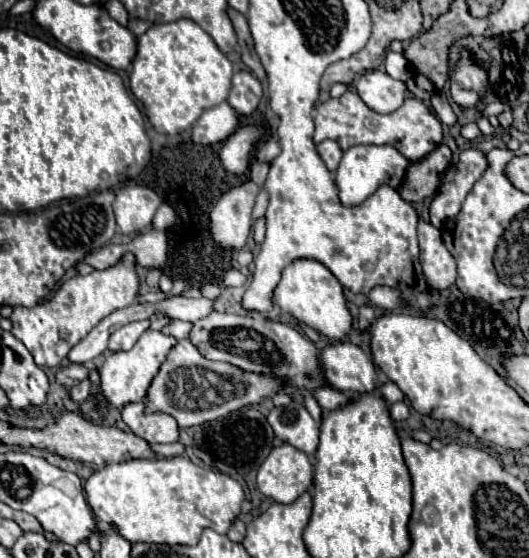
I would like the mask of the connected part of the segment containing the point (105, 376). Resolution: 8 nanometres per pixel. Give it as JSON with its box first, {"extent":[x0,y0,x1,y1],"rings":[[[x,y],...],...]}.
{"extent":[78,330,176,422],"rings":[[[146,330],[138,338],[138,342],[134,344],[132,350],[110,354],[104,360],[104,364],[98,368],[98,374],[100,374],[98,392],[92,392],[92,400],[80,402],[80,406],[78,406],[80,414],[86,420],[102,422],[106,418],[110,406],[122,410],[128,402],[144,402],[144,398],[148,394],[148,386],[152,384],[152,378],[156,378],[156,370],[160,370],[160,366],[164,364],[164,358],[168,356],[168,350],[172,350],[172,346],[176,346],[174,338],[164,336],[162,332]]]}

